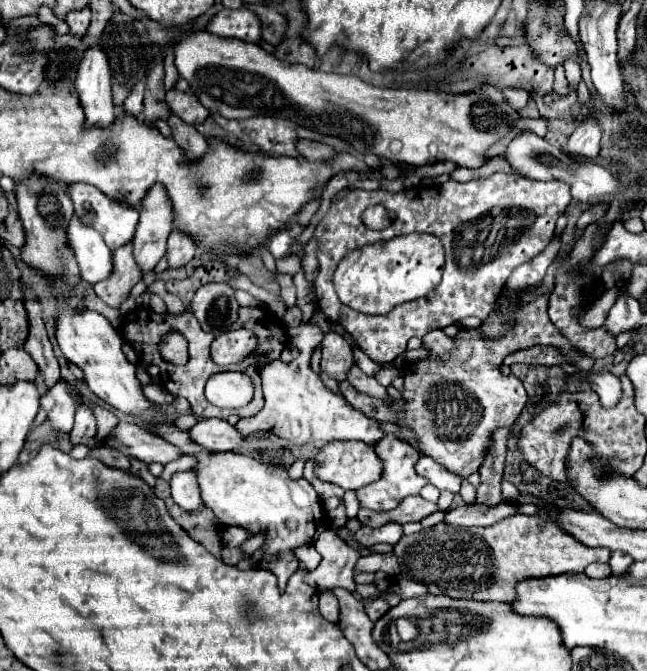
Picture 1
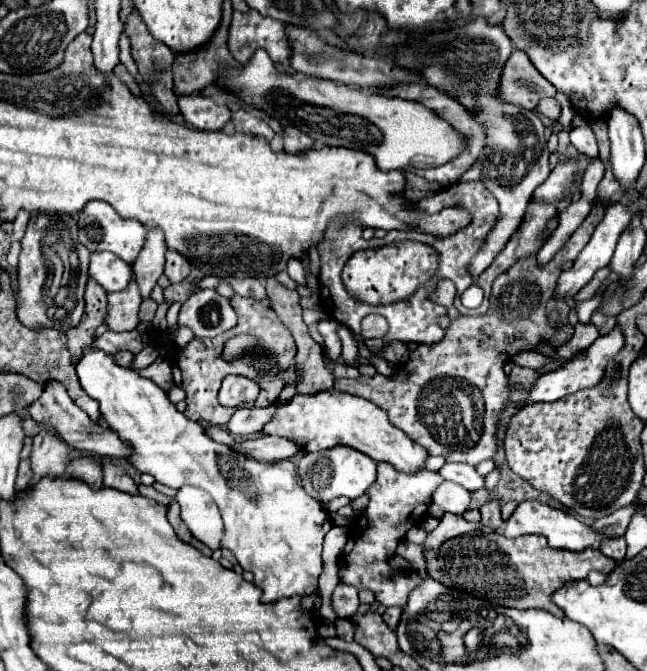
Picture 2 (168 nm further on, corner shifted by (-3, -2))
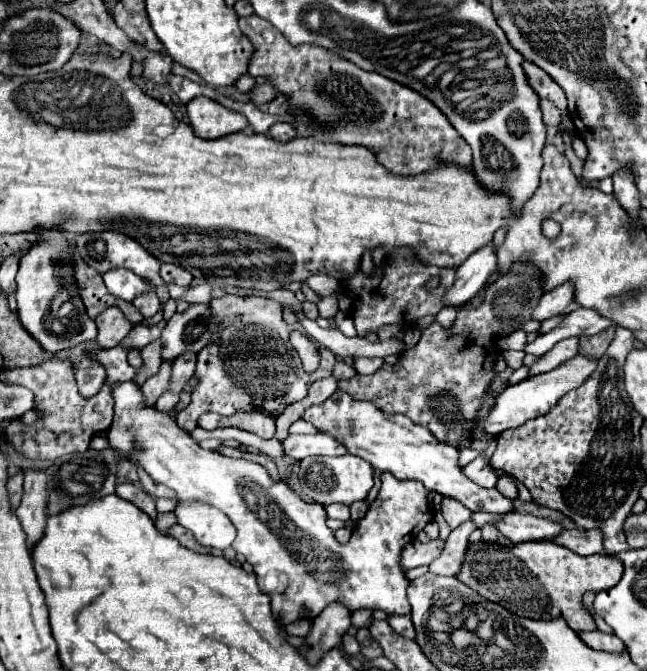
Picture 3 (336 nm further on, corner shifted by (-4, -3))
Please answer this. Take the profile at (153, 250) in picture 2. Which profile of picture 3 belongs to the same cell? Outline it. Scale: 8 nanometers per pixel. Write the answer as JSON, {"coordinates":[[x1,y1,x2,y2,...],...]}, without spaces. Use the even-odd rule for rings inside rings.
{"coordinates":[[151,290,151,294,143,294,143,298,135,298,133,306,143,314,143,318,151,318,157,314,161,302,159,302,157,294]]}

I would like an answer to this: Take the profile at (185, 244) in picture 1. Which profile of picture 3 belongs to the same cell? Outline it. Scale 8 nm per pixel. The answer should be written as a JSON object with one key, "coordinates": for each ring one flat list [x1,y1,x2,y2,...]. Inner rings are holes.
{"coordinates":[[163,264,161,266,161,278,165,280,165,284,177,284,183,288,187,288,193,282,193,276,177,264]]}

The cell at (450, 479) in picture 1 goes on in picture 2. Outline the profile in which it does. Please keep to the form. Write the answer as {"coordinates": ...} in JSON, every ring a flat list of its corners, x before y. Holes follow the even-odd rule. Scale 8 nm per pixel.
{"coordinates":[[446,463,438,473,442,479,454,481,468,491,476,491,476,489,484,487,484,477,480,477,476,473,476,469,466,463]]}

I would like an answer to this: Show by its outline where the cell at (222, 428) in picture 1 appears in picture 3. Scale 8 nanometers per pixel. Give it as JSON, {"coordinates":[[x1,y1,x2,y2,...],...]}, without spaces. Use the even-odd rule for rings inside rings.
{"coordinates":[[315,434,315,436,289,436,283,442,285,454,303,460,307,456,343,456,347,448,335,440,331,434]]}

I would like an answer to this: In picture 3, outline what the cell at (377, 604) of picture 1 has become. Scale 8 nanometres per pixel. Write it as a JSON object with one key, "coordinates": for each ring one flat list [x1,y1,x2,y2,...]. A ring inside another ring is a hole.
{"coordinates":[[389,616,389,624,405,638,415,638,415,626,411,622,411,616]]}

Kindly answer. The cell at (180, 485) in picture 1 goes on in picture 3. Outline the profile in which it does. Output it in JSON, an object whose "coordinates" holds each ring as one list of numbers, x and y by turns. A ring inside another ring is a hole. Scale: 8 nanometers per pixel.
{"coordinates":[[181,502,175,510,179,524,193,532,201,546,225,550,235,540,235,526,221,510,201,502]]}

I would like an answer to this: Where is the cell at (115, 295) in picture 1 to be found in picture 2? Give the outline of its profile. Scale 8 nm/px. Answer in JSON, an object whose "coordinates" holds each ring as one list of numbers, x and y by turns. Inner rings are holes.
{"coordinates":[[132,277,128,287,124,291,108,293,108,327,112,331,132,331,136,329,138,321,138,309,140,309,142,297,138,293,136,279]]}

